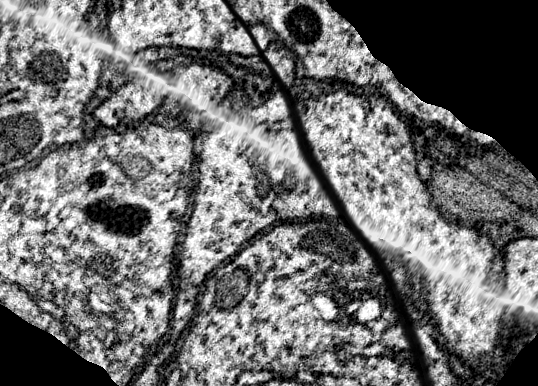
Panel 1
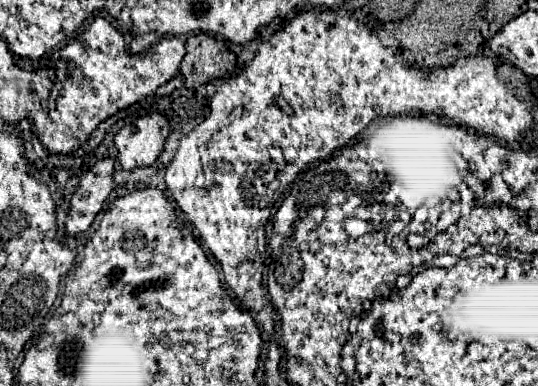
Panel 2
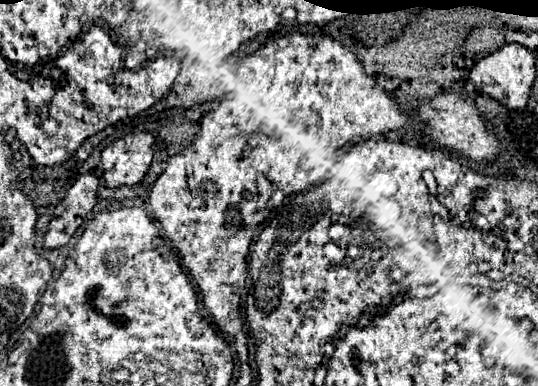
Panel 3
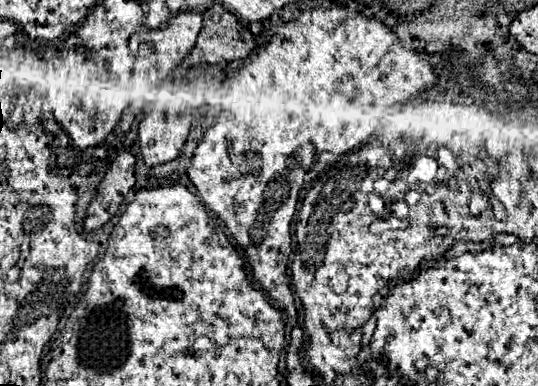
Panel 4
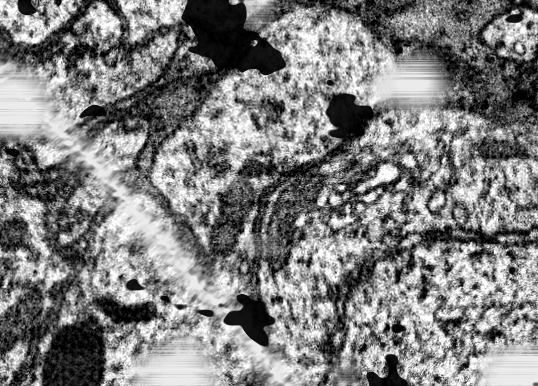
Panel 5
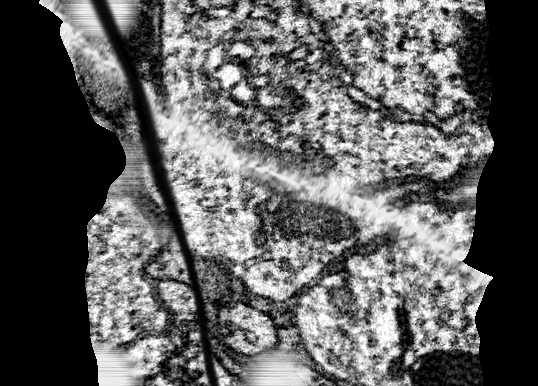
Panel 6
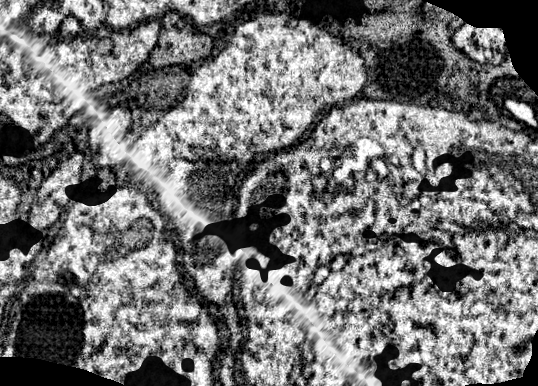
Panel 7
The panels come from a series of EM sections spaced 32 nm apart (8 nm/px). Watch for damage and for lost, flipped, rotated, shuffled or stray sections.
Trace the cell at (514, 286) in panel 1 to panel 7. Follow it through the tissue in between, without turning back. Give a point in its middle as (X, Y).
(483, 39)

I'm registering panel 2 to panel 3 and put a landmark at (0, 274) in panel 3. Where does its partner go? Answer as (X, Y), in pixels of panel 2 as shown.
(19, 266)

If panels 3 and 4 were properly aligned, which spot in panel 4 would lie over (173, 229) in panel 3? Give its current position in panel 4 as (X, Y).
(218, 201)

